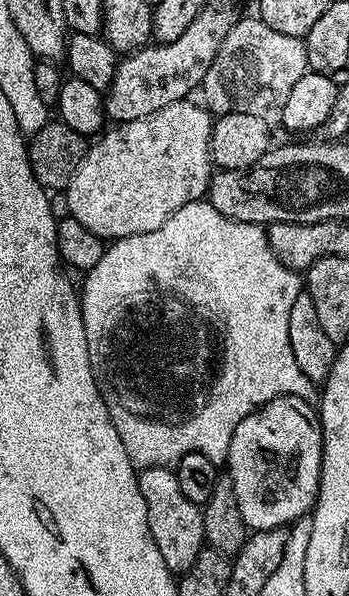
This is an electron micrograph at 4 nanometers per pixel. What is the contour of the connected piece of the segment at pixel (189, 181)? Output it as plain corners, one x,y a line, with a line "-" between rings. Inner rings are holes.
191,98
180,99
174,105
166,105
166,109
158,109
158,113
150,113
150,117
113,126
113,131
105,130
93,142
97,143
85,150
74,177
70,177
66,188
69,216
82,221
90,233
101,239
115,241
138,233
150,233
150,229
158,229
158,225
182,209
182,205
203,200
214,174
210,153
214,115
207,106
192,102

